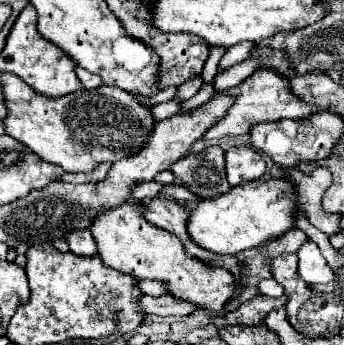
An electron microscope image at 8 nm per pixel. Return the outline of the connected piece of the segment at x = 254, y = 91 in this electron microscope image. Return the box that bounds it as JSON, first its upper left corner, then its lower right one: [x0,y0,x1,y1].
[203,70,317,140]

